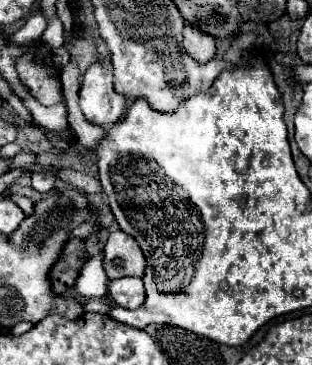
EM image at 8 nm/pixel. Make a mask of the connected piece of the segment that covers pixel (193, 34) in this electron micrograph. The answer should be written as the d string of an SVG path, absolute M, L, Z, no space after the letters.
M185 25L183 47L199 63L207 63L215 55L215 39L209 33L199 33L199 29L195 29L195 25Z

